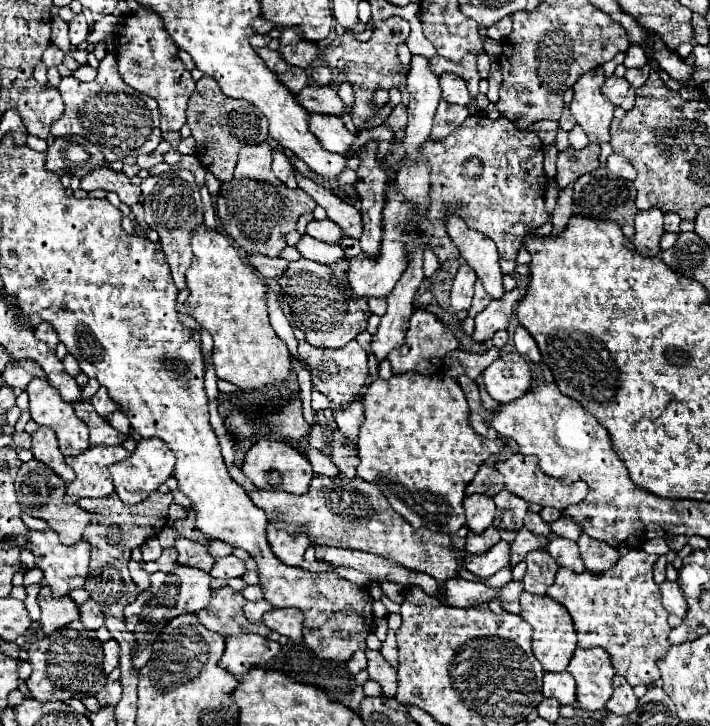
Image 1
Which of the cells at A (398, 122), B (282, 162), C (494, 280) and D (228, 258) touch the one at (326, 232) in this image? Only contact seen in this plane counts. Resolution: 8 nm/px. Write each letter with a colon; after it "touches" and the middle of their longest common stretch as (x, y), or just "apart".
A: apart
B: apart
C: apart
D: apart

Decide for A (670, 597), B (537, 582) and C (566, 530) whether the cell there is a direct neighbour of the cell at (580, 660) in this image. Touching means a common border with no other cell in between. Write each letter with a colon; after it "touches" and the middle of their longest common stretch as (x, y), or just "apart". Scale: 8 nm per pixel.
A: apart
B: apart
C: apart

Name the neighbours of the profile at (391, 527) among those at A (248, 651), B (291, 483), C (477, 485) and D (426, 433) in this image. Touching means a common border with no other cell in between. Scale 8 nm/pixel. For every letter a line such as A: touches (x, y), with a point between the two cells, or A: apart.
A: apart
B: touches (287, 491)
C: apart
D: touches (397, 511)

